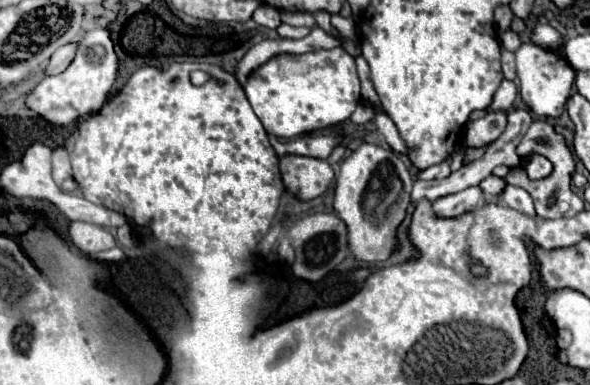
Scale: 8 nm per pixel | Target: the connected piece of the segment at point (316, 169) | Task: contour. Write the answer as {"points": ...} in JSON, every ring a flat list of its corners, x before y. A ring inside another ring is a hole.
{"points":[[283,155,279,167,281,167,281,177,283,177,285,187,293,195,305,201,321,195,333,179,333,169,323,159]]}

